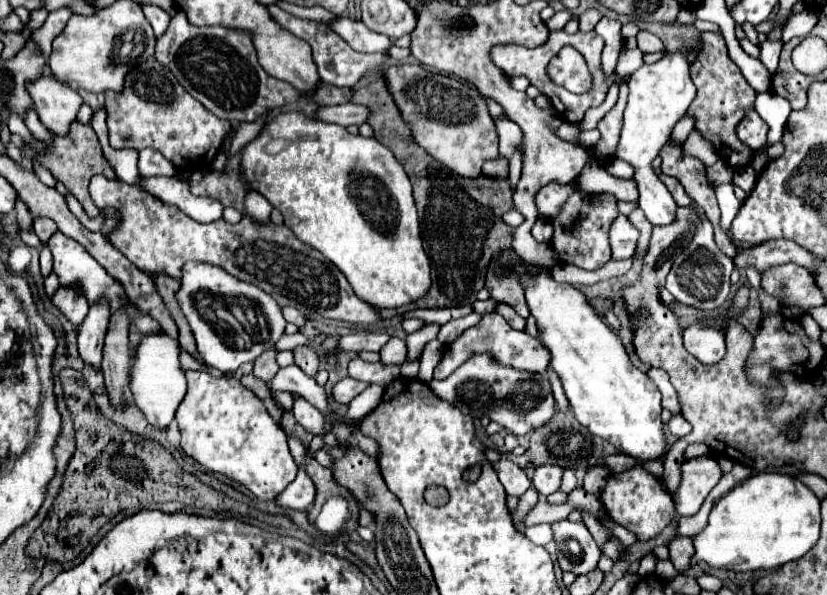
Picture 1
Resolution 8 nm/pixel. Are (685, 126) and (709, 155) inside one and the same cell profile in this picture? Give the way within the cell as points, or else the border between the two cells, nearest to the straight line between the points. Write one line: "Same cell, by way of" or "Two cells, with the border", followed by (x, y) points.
Two cells, with the border (683, 143), (688, 139), (690, 132), (692, 132), (692, 130), (695, 130)

